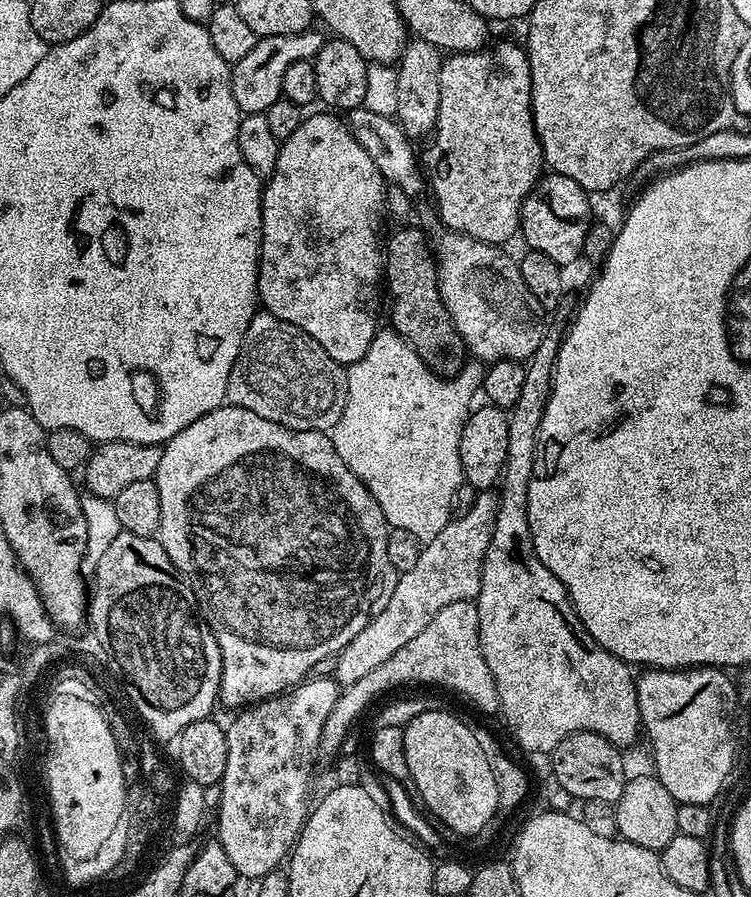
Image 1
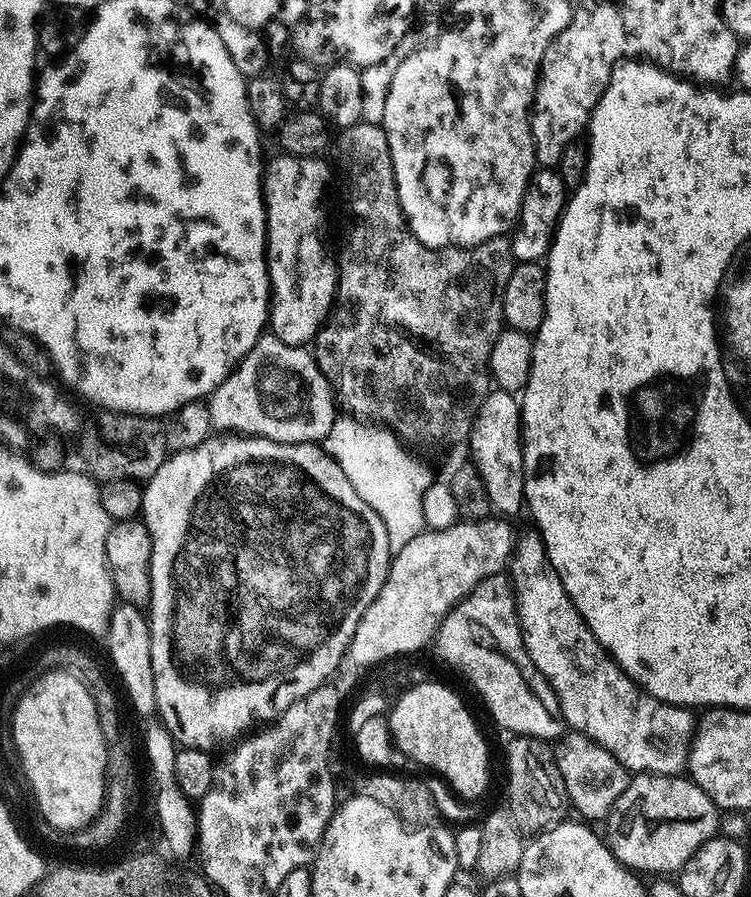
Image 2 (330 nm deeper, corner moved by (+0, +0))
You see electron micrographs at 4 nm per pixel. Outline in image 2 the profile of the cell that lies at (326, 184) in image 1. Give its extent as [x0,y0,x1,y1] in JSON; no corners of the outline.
[264,154,337,346]

